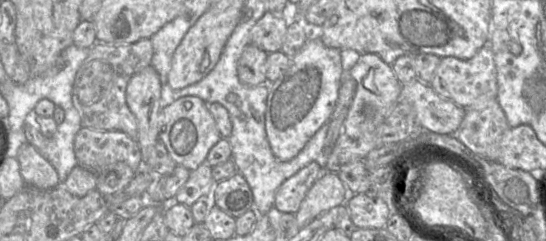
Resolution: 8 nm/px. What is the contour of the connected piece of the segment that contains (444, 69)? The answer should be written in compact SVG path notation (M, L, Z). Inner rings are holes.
M490 45L483 46L468 60L456 57L441 58L430 86L441 97L453 101L464 109L482 110L497 101L497 70Z

